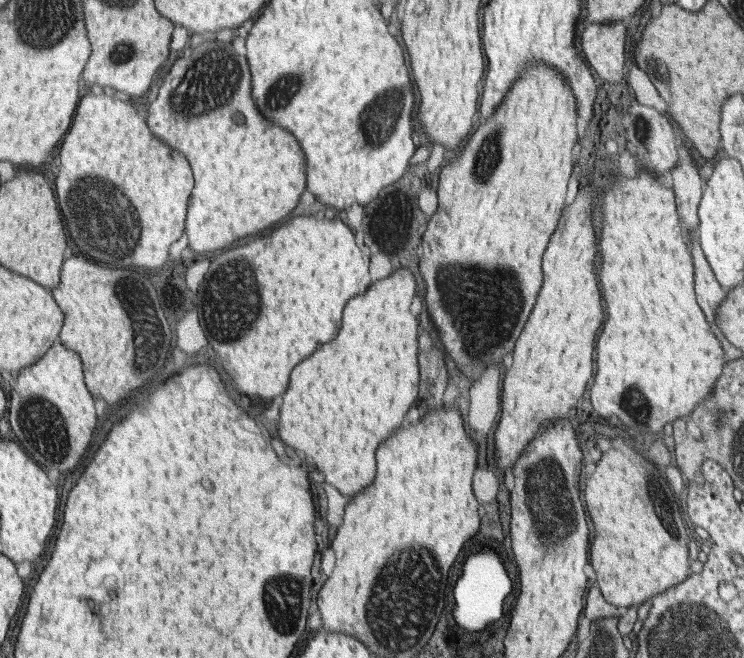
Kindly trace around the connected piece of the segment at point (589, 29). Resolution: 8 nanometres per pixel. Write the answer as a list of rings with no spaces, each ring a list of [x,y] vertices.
[[[626,20],[614,23],[588,23],[582,34],[582,52],[599,76],[620,80],[626,68]]]

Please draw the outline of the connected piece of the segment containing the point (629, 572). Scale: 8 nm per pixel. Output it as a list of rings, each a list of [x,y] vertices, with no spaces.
[[[616,438],[596,463],[596,470],[584,488],[584,502],[591,513],[593,526],[591,564],[604,598],[621,610],[640,605],[668,588],[684,583],[691,568],[686,544],[674,538],[654,512],[646,464],[647,459],[622,438]]]

